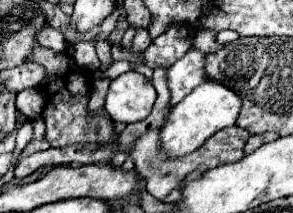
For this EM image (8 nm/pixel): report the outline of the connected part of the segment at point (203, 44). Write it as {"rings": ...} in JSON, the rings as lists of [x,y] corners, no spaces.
{"rings":[[[205,30],[205,32],[199,32],[193,40],[193,46],[197,50],[201,50],[203,54],[211,54],[211,52],[217,52],[221,48],[221,44],[215,40],[215,34],[211,30]]]}

